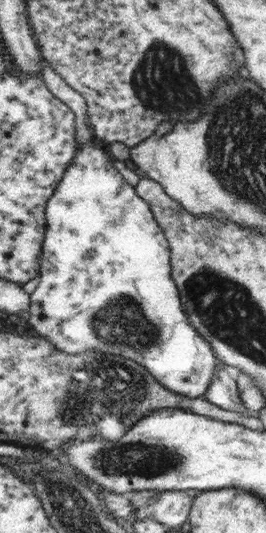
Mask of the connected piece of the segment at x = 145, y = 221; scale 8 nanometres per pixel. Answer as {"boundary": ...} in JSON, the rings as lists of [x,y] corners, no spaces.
{"boundary":[[[93,140],[81,144],[76,160],[70,168],[64,173],[60,182],[60,193],[48,200],[48,241],[43,243],[44,257],[40,264],[40,283],[30,296],[31,304],[29,305],[28,323],[33,327],[33,332],[38,336],[47,338],[48,341],[55,344],[56,349],[68,354],[82,354],[88,352],[105,352],[128,360],[136,361],[148,369],[164,386],[174,393],[186,397],[200,397],[206,395],[211,381],[214,380],[218,367],[222,364],[211,345],[194,329],[189,322],[182,302],[179,298],[179,291],[176,282],[171,277],[171,251],[168,241],[164,237],[163,228],[156,222],[151,206],[143,197],[140,197],[138,191],[134,191],[132,185],[122,179],[122,175],[116,171],[112,165],[110,157],[94,145]]]}

